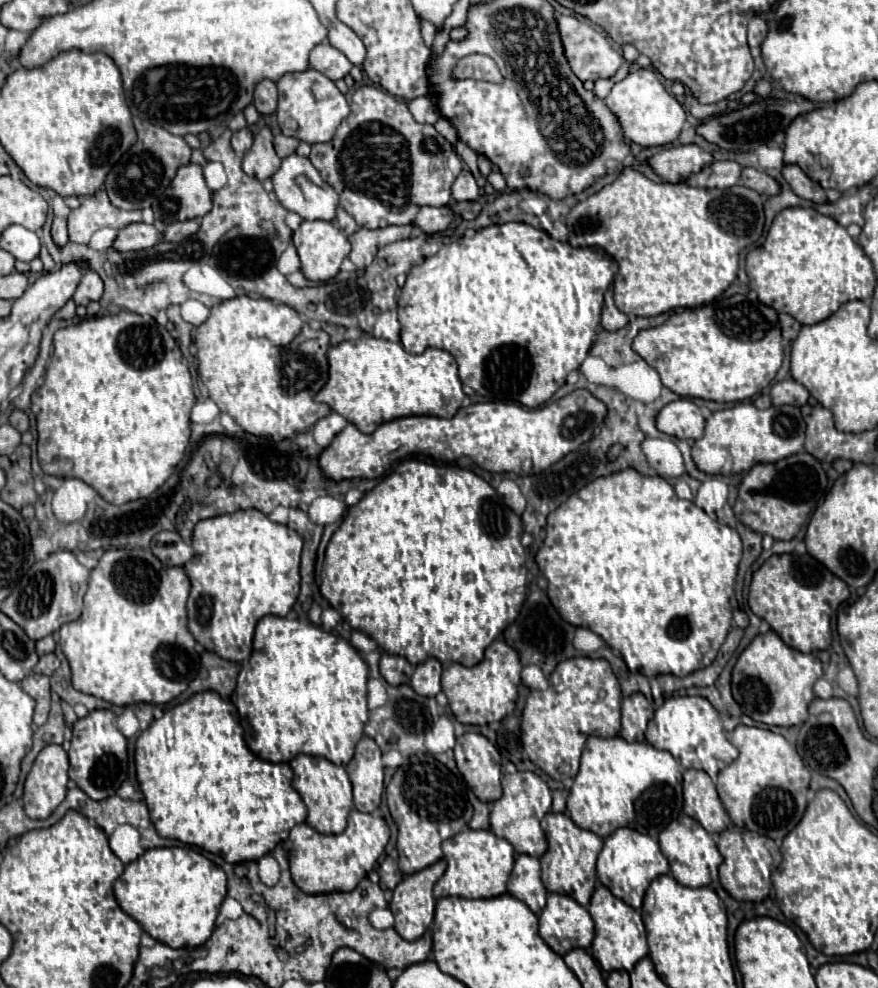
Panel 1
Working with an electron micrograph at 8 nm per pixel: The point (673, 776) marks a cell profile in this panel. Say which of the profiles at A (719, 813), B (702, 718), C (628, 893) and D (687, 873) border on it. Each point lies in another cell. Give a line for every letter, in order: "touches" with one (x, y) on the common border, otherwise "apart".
A: touches (682, 791)
B: touches (665, 750)
C: touches (632, 829)
D: touches (667, 825)

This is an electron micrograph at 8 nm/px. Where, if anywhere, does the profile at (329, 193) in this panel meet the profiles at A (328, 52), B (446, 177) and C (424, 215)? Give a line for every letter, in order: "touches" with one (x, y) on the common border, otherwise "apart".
A: apart
B: touches (325, 180)
C: apart

